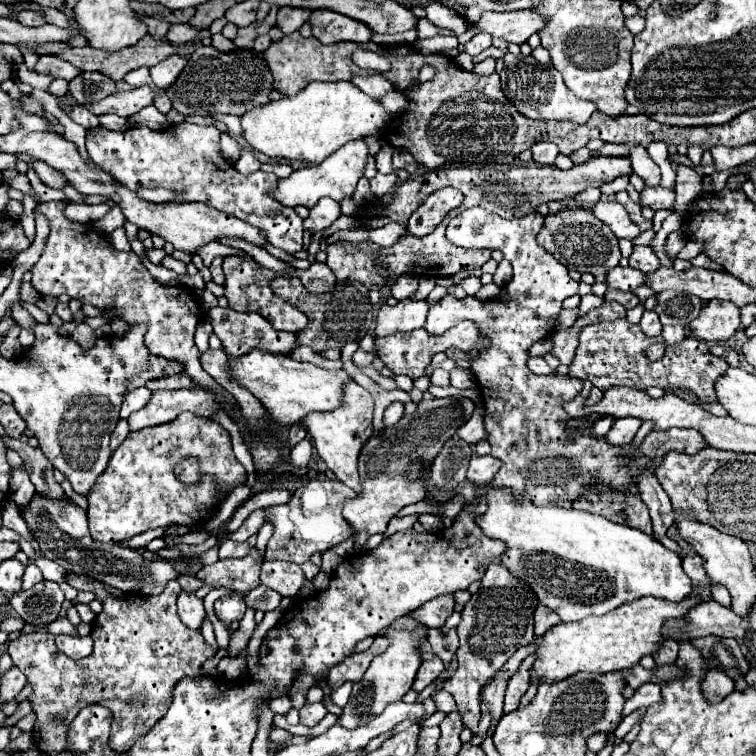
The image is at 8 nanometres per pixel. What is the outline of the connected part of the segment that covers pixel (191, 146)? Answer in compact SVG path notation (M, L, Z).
M180 123L164 131L152 131L148 127L134 127L126 131L108 131L96 127L88 131L86 149L90 159L106 169L116 181L136 191L140 187L166 187L178 197L174 201L204 201L218 211L226 211L248 225L264 231L266 239L286 253L302 249L302 219L294 209L270 199L268 193L276 187L278 177L274 173L258 171L244 177L226 161L220 153L220 131L214 125Z

